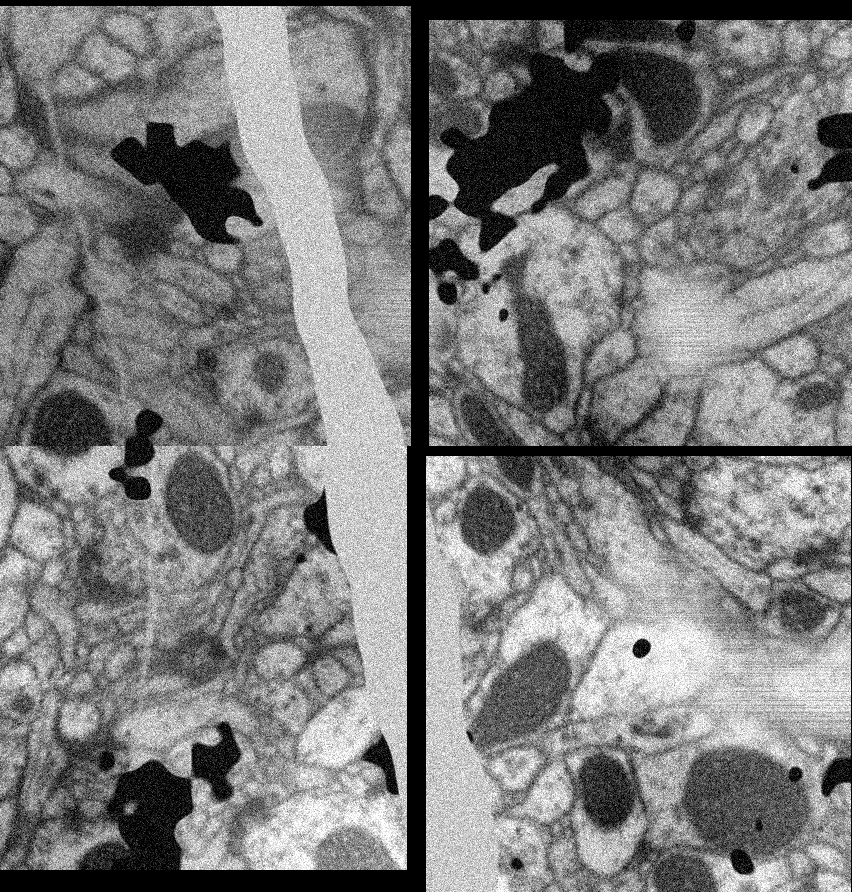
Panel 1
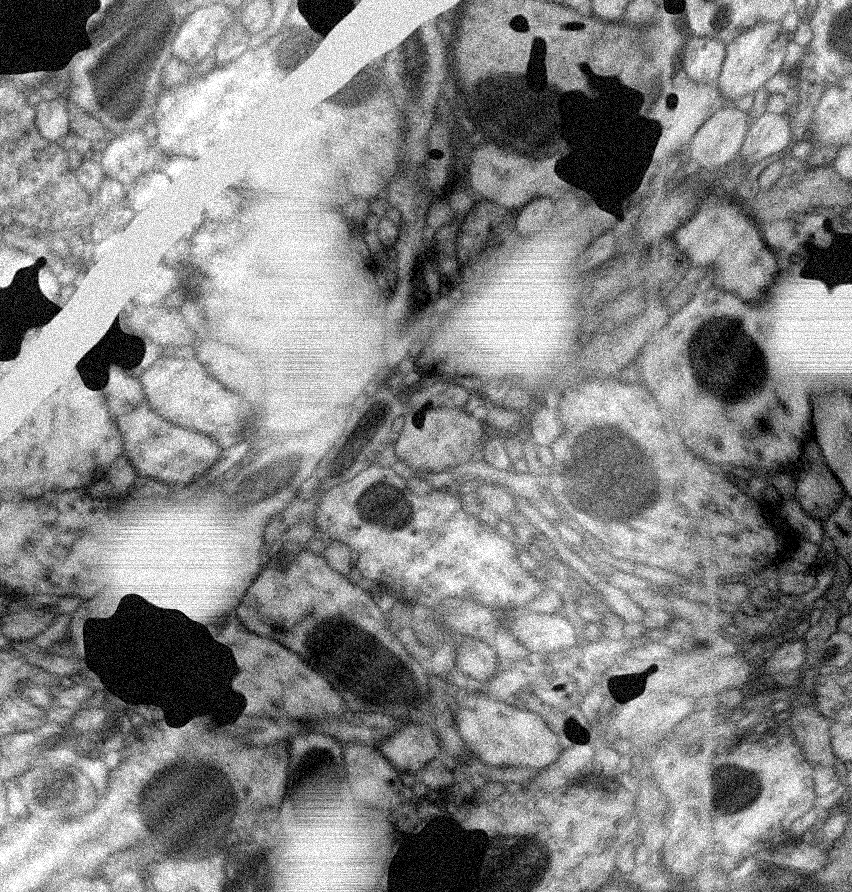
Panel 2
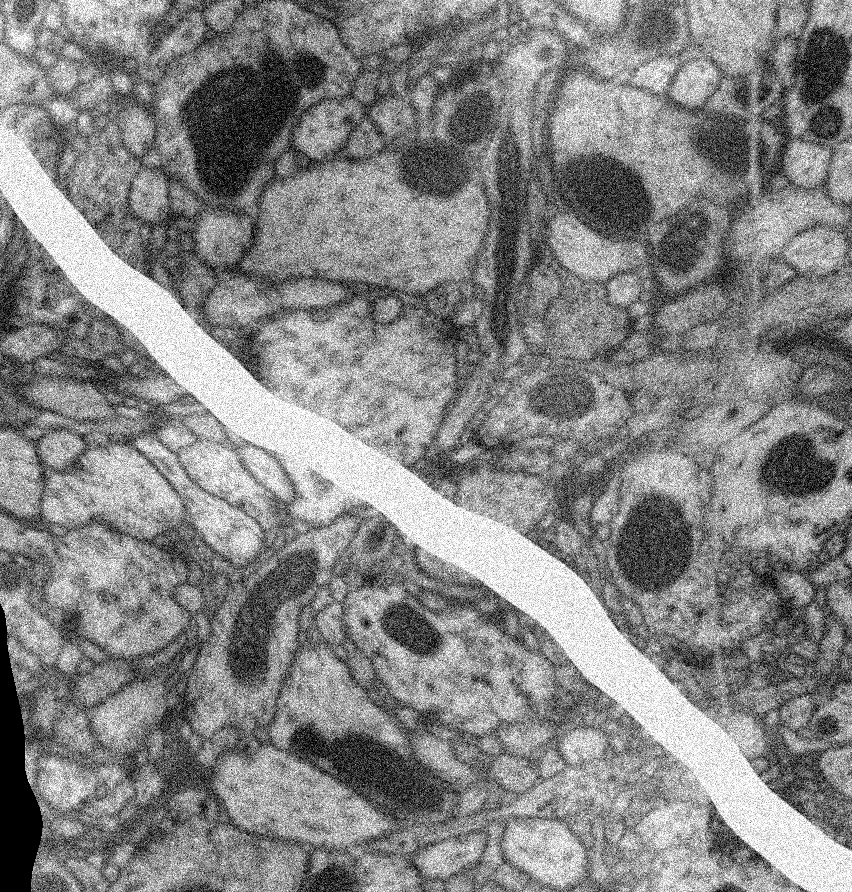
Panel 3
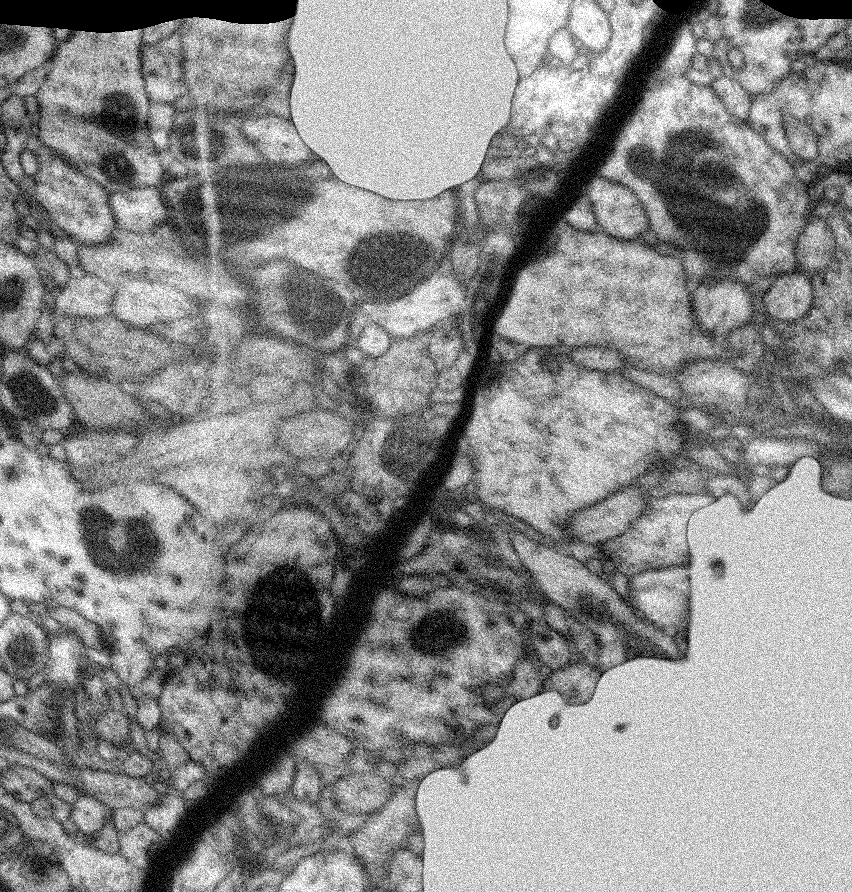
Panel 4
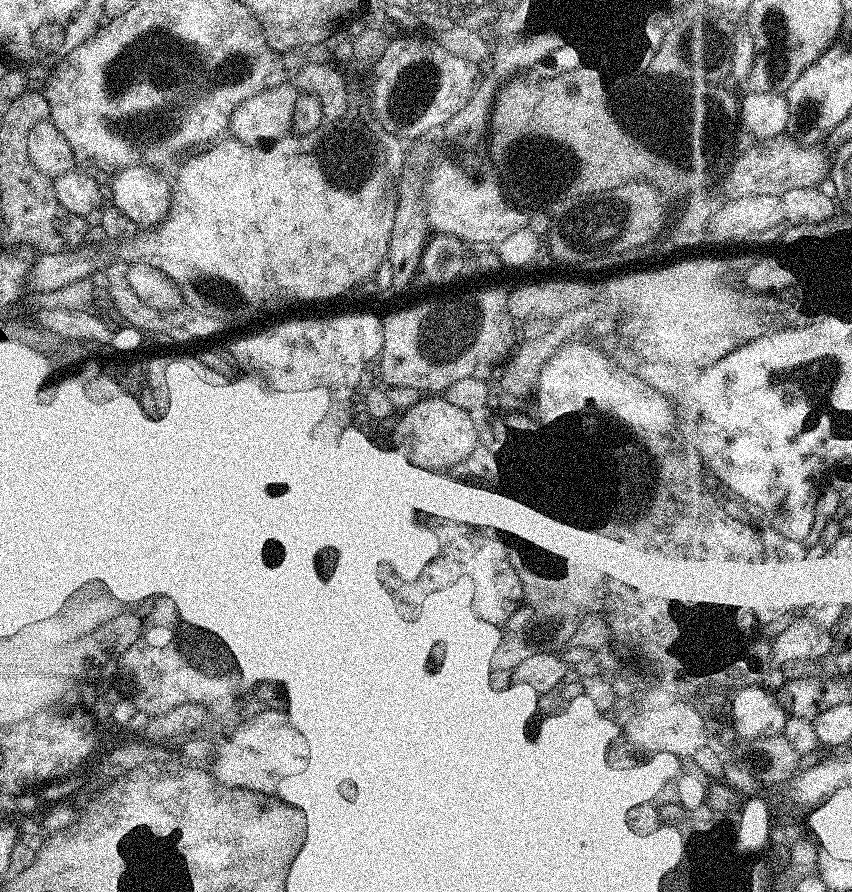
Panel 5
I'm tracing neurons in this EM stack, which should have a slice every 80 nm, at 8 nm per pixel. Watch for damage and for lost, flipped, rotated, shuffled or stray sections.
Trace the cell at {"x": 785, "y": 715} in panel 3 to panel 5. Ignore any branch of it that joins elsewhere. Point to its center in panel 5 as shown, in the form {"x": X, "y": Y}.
{"x": 757, "y": 714}

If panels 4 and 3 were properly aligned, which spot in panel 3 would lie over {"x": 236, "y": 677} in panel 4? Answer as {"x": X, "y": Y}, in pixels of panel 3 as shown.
{"x": 699, "y": 579}

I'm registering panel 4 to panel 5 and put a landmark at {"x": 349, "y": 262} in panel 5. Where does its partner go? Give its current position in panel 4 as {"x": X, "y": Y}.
{"x": 512, "y": 313}

